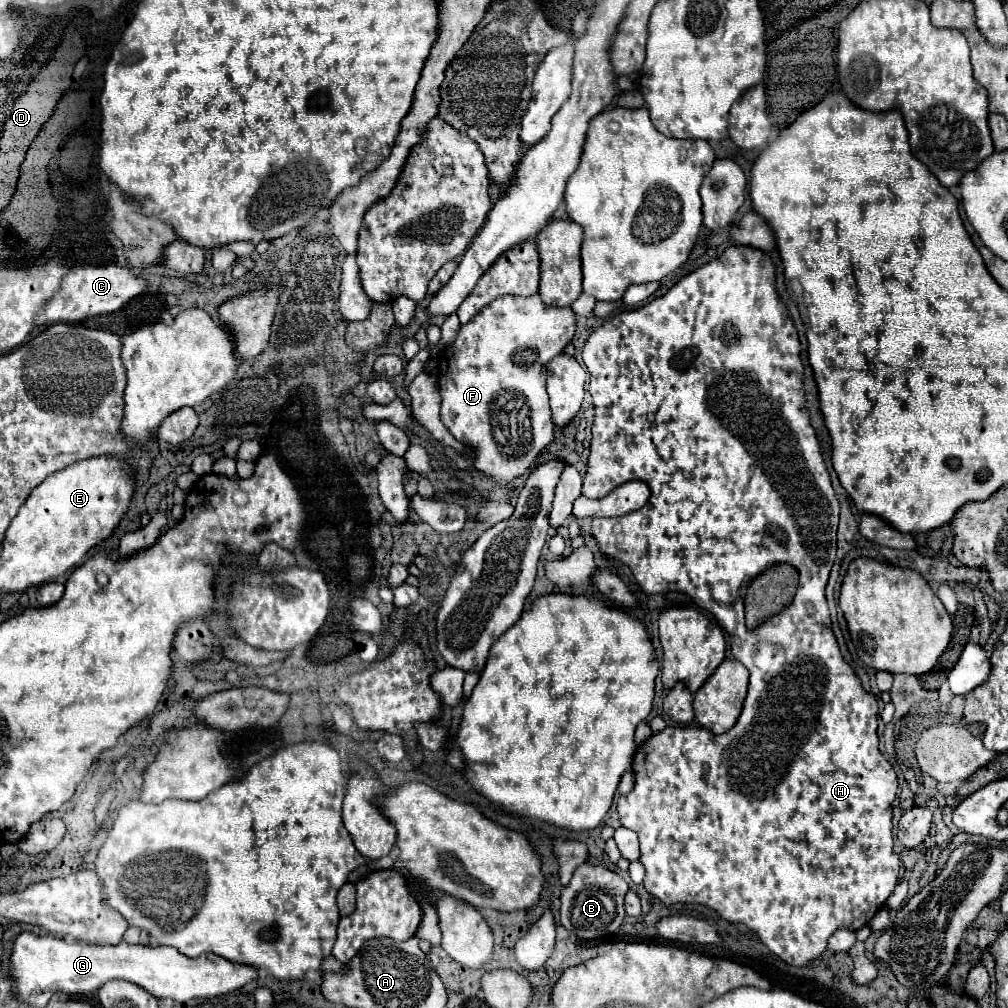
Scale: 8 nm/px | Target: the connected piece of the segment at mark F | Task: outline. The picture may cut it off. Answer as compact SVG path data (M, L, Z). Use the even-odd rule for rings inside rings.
M539 294L529 296L529 298L521 298L521 296L503 296L497 298L495 302L491 302L489 306L485 306L471 322L463 324L459 328L457 340L443 348L445 352L441 352L441 376L439 376L439 392L441 392L441 422L445 424L445 428L463 444L475 448L475 468L479 472L483 472L485 476L493 478L497 484L509 484L511 480L515 480L517 476L527 476L531 472L531 464L537 460L537 456L555 440L555 424L551 422L551 410L549 410L549 396L545 392L545 378L547 378L547 362L551 358L555 358L557 354L563 352L563 348L573 340L575 336L575 314L571 308L551 308L545 306L539 298Z

